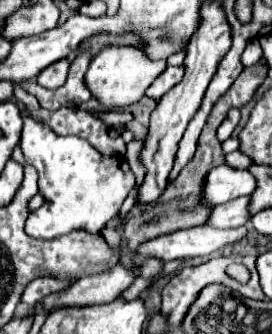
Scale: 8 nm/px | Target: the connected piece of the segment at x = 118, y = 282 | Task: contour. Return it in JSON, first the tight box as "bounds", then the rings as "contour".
{"bounds":[40,266,138,314],"contour":[[[116,266],[102,276],[86,276],[74,282],[74,286],[58,292],[48,294],[44,300],[40,300],[40,306],[46,314],[50,314],[56,308],[62,306],[92,306],[92,304],[106,304],[112,302],[122,290],[126,290],[138,272],[128,272],[122,266]]]}

